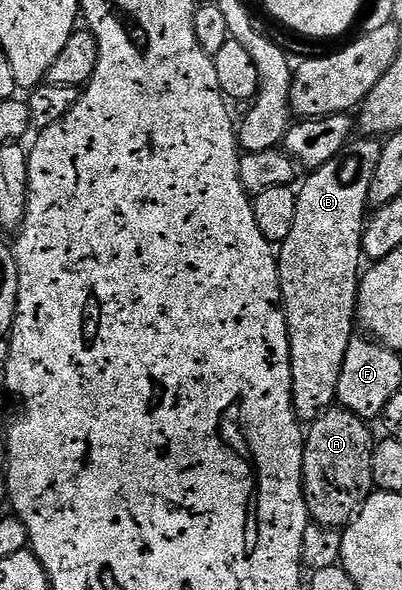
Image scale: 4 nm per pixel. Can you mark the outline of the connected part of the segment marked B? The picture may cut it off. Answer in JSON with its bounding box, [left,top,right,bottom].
[276,139,383,423]

